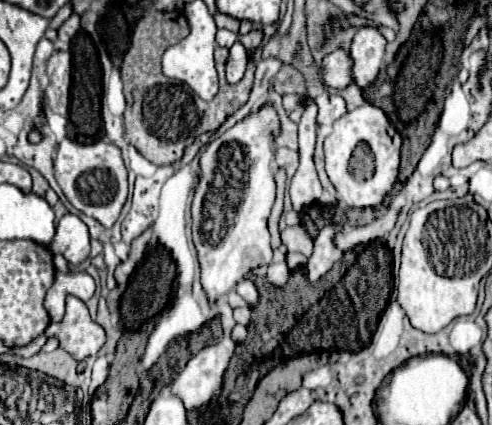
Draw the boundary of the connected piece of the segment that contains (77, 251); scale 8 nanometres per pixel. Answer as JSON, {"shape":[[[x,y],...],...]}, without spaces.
{"shape":[[[65,214],[57,222],[57,232],[51,242],[53,254],[61,254],[69,264],[81,264],[89,256],[89,232],[81,218]]]}

